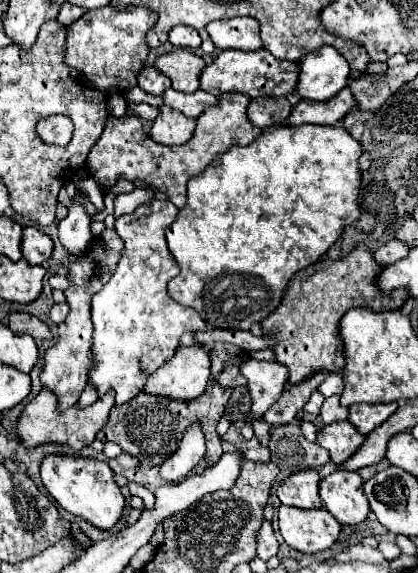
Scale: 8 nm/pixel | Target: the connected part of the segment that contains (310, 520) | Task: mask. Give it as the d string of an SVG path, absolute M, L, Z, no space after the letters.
M280 505L280 535L284 541L302 553L318 553L328 549L338 533L340 523L326 509L298 509Z

